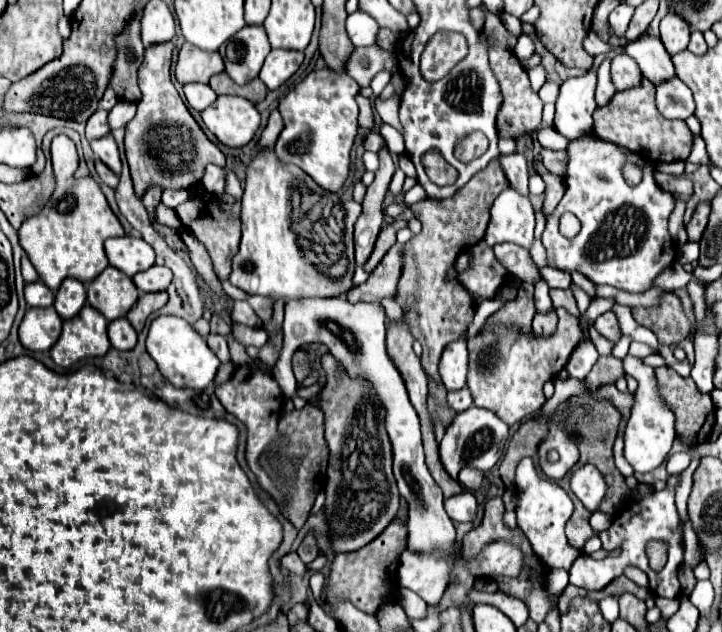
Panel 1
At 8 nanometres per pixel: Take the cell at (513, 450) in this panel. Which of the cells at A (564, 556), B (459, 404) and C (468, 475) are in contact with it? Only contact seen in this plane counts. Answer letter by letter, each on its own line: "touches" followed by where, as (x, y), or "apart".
A: touches (515, 471)
B: apart
C: apart

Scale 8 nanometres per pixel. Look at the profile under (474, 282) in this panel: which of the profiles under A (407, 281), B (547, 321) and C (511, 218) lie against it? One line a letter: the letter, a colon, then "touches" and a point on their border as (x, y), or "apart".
A: touches (466, 291)
B: apart
C: touches (487, 243)

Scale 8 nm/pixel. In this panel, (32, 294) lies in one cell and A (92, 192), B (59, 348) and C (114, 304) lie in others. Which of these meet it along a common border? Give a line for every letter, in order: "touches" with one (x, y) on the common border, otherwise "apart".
A: touches (46, 285)
B: apart
C: apart

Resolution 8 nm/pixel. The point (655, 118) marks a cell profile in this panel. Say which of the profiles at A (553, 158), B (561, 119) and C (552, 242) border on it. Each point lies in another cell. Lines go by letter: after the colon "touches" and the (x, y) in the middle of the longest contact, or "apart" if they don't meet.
A: apart
B: touches (592, 120)
C: touches (606, 140)

